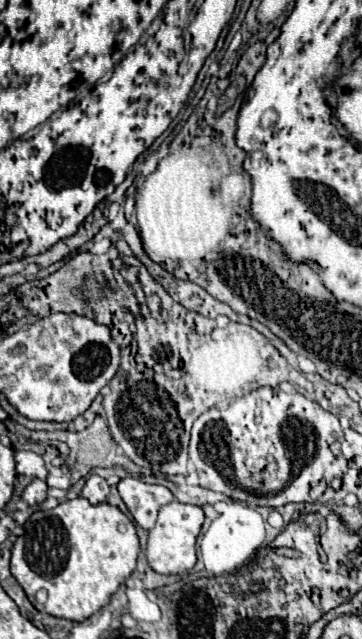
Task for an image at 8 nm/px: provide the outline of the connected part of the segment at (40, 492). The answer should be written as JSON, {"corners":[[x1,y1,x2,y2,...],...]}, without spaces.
{"corners":[[32,480,28,486,26,486,26,490,24,490,24,494,22,494,22,500,28,504,28,506,36,506,36,504,42,504,44,500,46,500,46,496,48,496,48,484,44,482,44,480]]}

